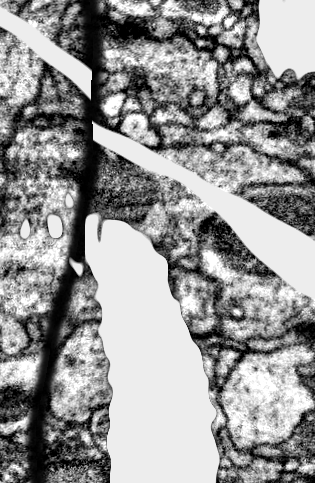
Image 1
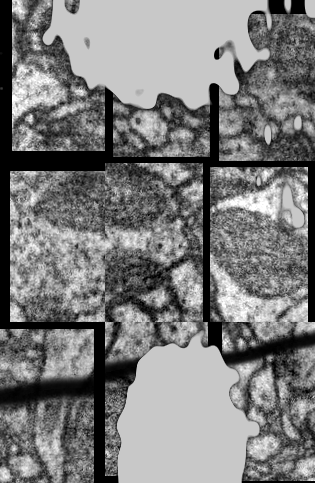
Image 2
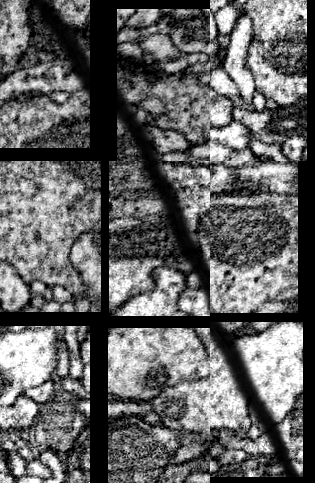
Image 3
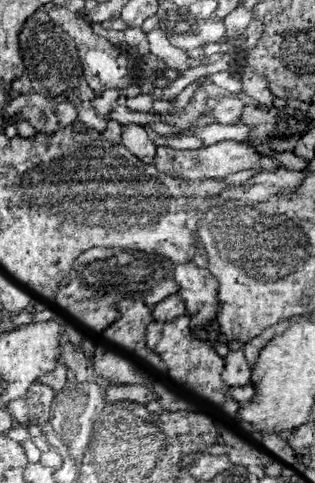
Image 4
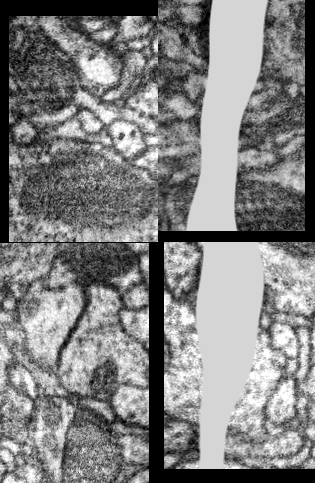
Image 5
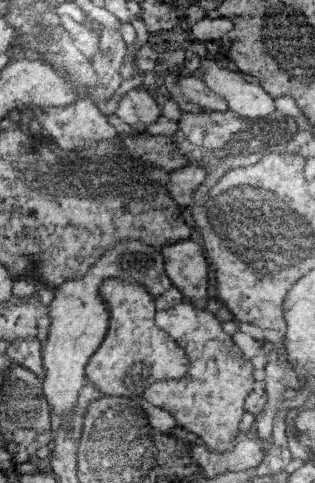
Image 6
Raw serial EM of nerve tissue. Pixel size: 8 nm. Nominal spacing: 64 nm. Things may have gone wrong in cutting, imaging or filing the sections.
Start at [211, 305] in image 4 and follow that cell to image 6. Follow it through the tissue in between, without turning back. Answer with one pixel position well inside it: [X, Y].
[185, 262]

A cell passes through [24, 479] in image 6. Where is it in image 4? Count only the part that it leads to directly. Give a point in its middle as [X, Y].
[52, 459]

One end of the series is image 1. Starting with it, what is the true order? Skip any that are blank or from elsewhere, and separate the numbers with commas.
1, 3, 4, 5, 2, 6

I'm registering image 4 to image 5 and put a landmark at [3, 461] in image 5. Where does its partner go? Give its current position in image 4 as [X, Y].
[24, 449]

